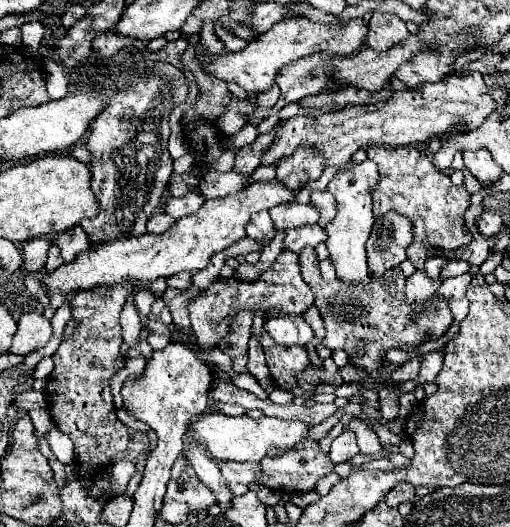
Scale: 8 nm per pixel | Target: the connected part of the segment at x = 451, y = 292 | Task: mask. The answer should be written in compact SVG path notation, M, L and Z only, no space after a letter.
M468 272L466 274L460 274L460 276L454 276L454 278L446 278L440 284L440 288L436 290L436 294L434 294L434 298L438 298L438 296L448 298L448 302L452 306L452 316L454 316L452 324L462 322L466 318L466 314L468 314L466 290L470 286L470 280L472 280L472 276Z

